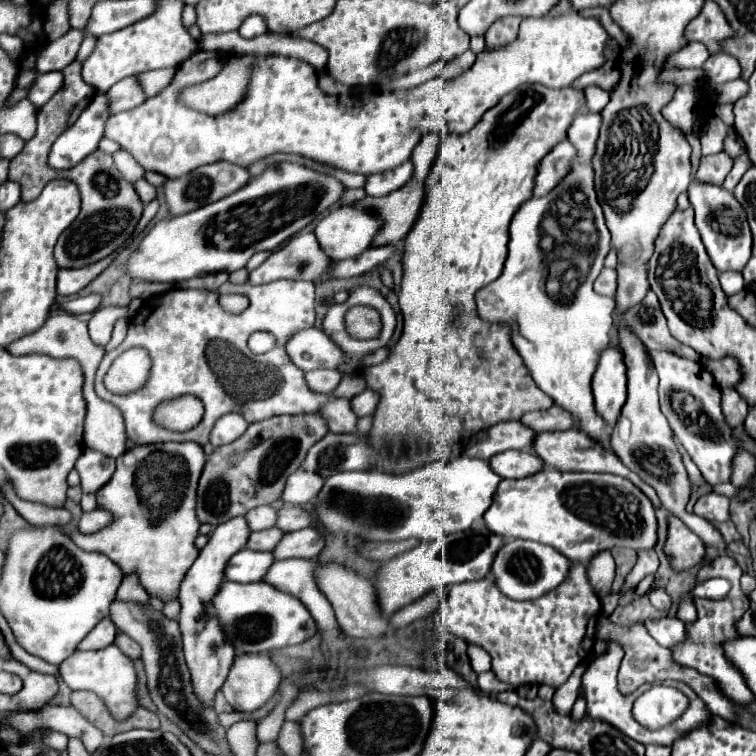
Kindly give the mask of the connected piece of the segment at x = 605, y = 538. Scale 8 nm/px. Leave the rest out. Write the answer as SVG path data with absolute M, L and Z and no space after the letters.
M544 468L528 478L502 480L484 520L488 530L500 536L548 544L568 560L582 564L588 564L604 550L652 550L658 542L658 522L652 502L630 480L616 474L560 472Z

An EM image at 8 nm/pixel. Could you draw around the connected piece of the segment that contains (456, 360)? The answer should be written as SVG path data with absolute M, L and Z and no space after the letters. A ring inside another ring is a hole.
M522 84L520 88L508 92L494 108L490 108L480 122L468 132L468 134L444 134L440 148L438 148L438 156L434 160L434 166L430 168L430 174L426 178L426 204L414 224L414 228L410 230L410 234L406 236L404 242L404 278L402 278L402 288L398 294L398 304L400 304L400 312L404 318L404 330L402 336L398 340L398 344L392 348L390 356L386 362L378 364L378 366L370 366L364 370L364 378L368 388L376 390L380 394L380 406L374 412L374 422L372 422L372 430L370 430L370 438L372 440L372 448L376 448L376 452L392 452L392 456L388 456L388 460L380 460L380 464L376 464L376 468L372 470L380 470L380 472L388 472L388 474L404 474L410 472L412 468L424 466L428 462L436 462L436 460L444 460L450 462L454 458L460 456L460 448L464 448L466 440L470 436L474 436L476 432L490 428L492 424L498 424L502 420L520 420L526 412L534 412L534 410L548 410L554 406L554 400L550 396L546 396L544 392L540 392L540 388L536 386L536 382L532 380L528 368L524 366L520 354L514 350L512 342L510 342L510 330L504 324L488 324L486 320L480 320L476 314L476 302L474 302L474 294L490 284L492 280L496 280L502 274L502 266L504 260L508 256L508 228L512 222L512 216L516 214L516 210L532 198L532 188L534 188L534 178L538 172L538 164L540 160L560 142L566 138L566 132L574 120L574 112L584 104L584 92L576 90L576 88L564 88L564 90L552 90L552 88L544 88L542 84ZM400 448L416 448L416 452L412 452L412 456L396 456L396 452L400 452Z

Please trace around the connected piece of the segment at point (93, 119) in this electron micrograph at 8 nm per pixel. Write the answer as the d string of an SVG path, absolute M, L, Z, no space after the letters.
M98 94L92 104L80 114L76 124L72 124L52 146L48 164L52 168L72 168L82 162L88 154L98 148L104 136L104 124L108 122L108 96Z

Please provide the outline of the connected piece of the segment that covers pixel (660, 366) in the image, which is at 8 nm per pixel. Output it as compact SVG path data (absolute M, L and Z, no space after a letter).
M648 350L648 354L654 356L654 368L660 376L660 384L658 384L660 408L668 418L676 434L676 440L684 446L684 450L688 452L692 462L700 468L708 484L714 486L714 484L730 482L732 458L740 448L740 440L734 438L732 428L728 428L728 422L724 420L720 408L720 388L712 380L712 374L706 368L702 368L700 362L670 352Z

